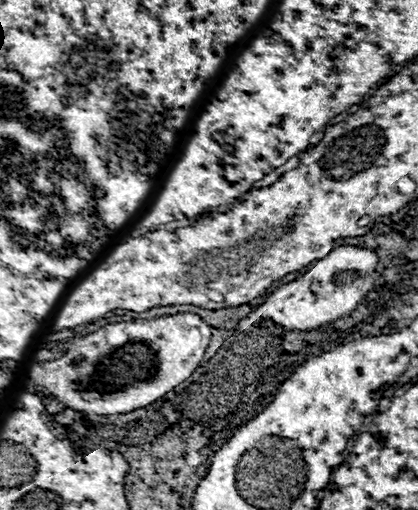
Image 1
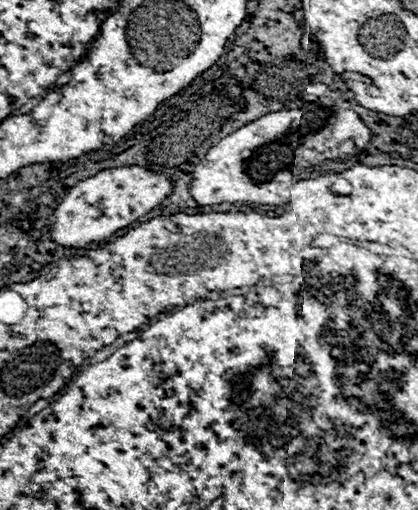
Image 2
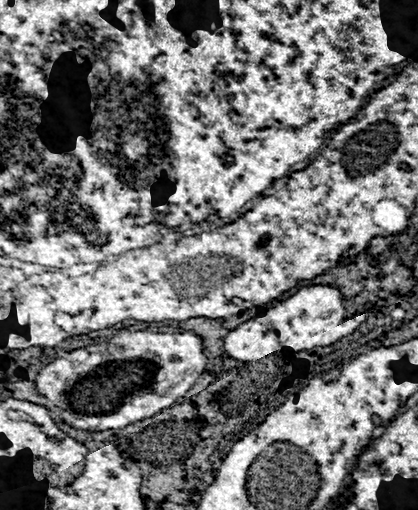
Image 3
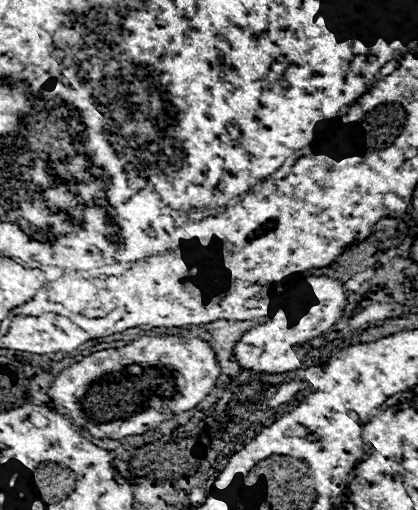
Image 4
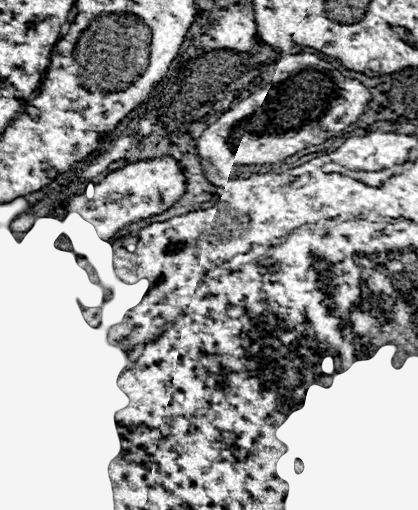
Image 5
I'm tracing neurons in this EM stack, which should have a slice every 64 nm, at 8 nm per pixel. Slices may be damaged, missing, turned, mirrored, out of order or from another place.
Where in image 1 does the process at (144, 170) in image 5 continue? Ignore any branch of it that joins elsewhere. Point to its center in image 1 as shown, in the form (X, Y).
(323, 292)

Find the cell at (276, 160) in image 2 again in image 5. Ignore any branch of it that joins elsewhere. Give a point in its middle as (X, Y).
(302, 99)

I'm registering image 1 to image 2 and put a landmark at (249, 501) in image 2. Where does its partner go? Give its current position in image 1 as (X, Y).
(164, 47)

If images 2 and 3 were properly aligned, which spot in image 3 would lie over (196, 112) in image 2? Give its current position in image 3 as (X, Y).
(244, 403)

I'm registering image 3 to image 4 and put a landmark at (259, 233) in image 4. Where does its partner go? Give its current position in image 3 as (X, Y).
(251, 250)

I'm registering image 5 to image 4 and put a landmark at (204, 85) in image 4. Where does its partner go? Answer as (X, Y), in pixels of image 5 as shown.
(232, 402)

